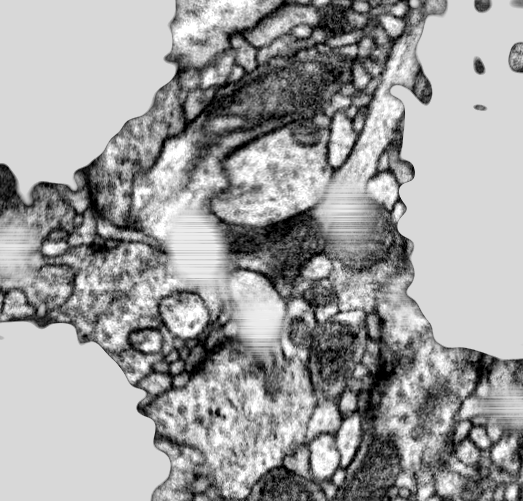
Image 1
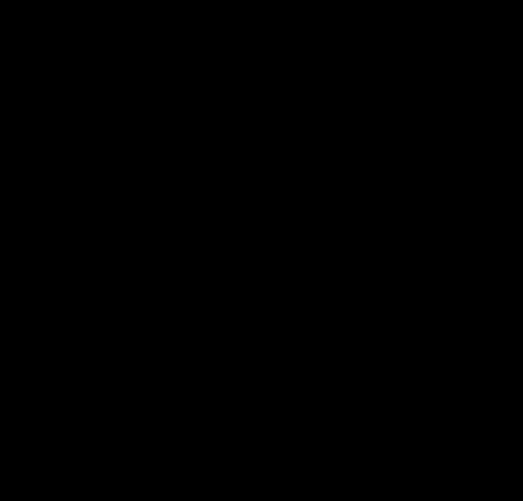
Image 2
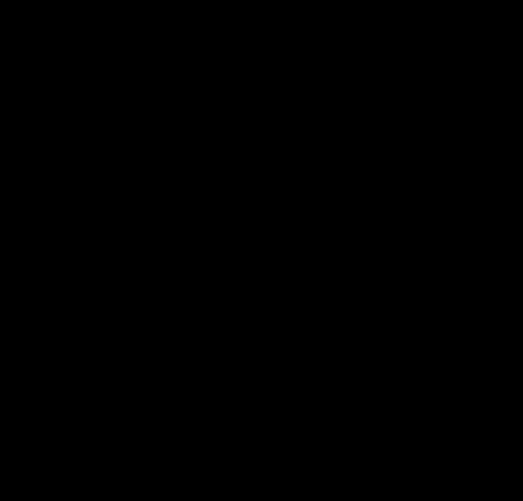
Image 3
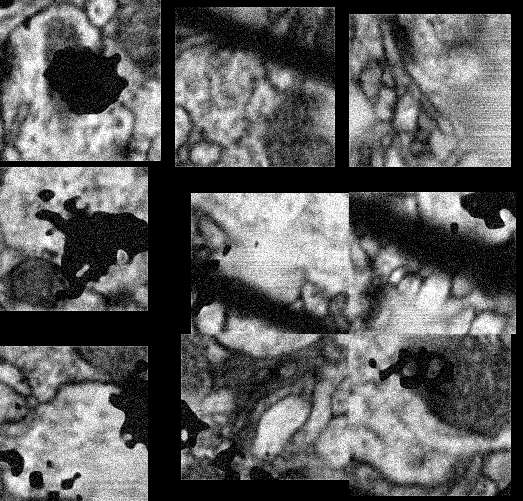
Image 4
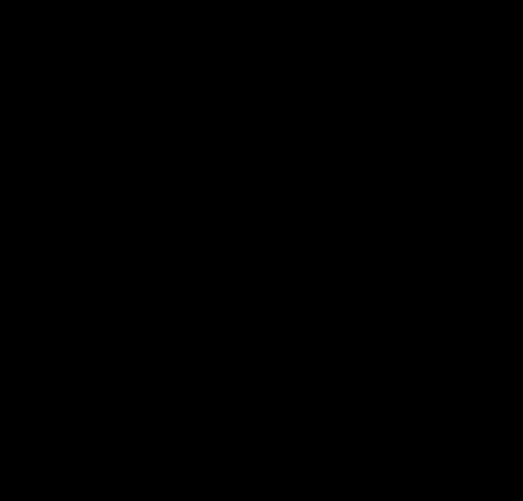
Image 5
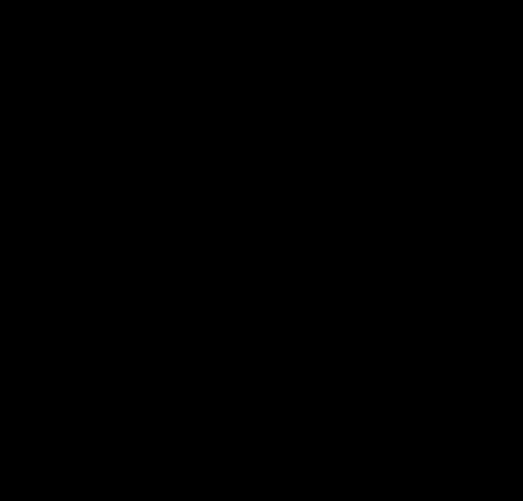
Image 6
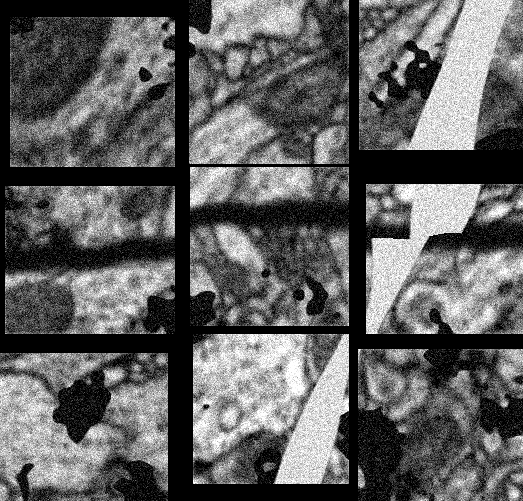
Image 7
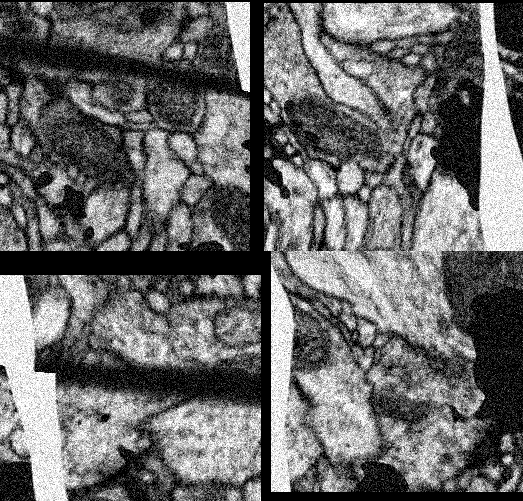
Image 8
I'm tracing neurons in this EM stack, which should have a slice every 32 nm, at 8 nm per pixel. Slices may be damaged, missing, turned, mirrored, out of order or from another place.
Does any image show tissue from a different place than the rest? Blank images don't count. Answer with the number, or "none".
none

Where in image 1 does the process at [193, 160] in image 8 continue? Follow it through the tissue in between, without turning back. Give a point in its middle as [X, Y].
[327, 416]

